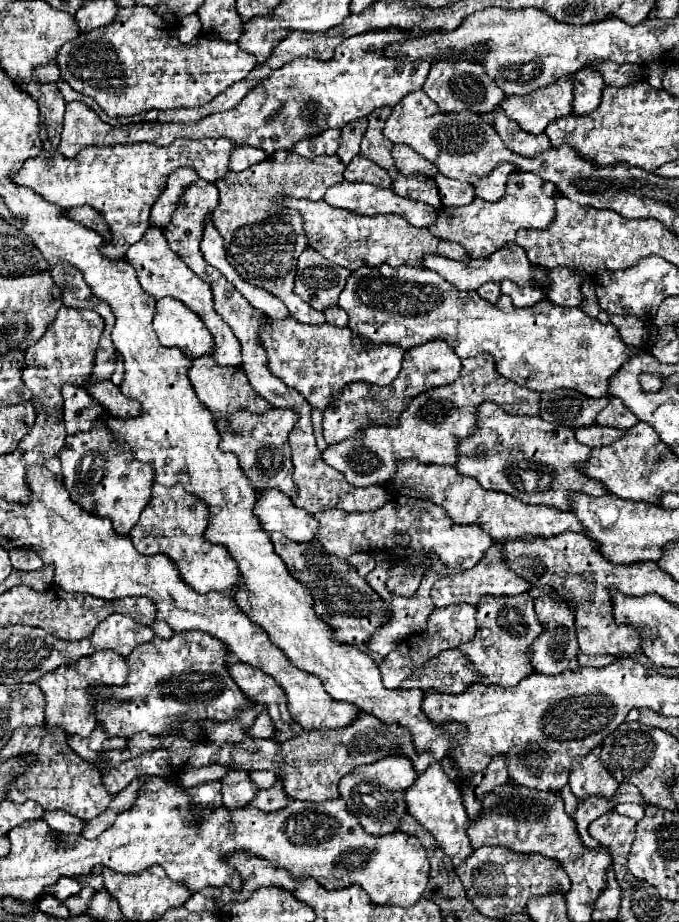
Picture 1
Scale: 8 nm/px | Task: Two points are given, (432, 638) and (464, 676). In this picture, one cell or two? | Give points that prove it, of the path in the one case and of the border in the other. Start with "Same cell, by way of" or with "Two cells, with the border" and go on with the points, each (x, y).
Two cells, with the border (400, 688), (406, 681), (406, 678), (409, 678), (412, 672), (422, 666), (422, 664), (425, 664), (428, 660), (435, 658), (446, 650), (458, 648)

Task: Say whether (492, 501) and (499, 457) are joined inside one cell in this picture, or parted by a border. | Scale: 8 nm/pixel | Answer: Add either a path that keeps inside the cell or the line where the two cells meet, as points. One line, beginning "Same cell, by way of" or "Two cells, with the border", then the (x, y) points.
Two cells, with the border (455, 466), (460, 474), (475, 478), (480, 483), (480, 486), (486, 490), (510, 494), (510, 496), (518, 498), (524, 504), (547, 506)

